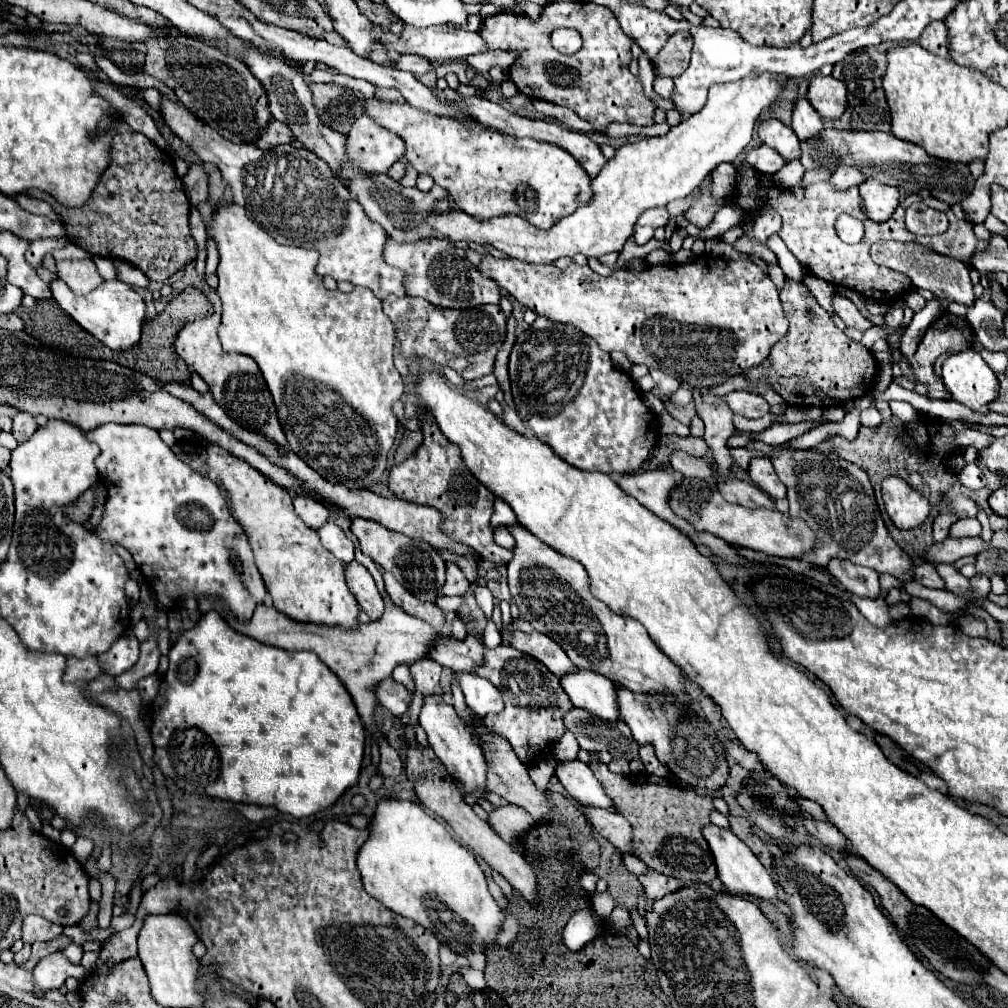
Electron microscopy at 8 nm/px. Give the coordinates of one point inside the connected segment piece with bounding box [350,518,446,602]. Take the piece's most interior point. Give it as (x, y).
(420, 568)

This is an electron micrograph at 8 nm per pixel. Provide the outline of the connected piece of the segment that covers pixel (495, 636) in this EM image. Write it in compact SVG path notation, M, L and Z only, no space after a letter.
M488 622L488 624L484 626L482 642L484 642L486 648L496 648L496 646L502 642L502 638L500 638L500 630L498 630L498 626L496 626L494 622Z

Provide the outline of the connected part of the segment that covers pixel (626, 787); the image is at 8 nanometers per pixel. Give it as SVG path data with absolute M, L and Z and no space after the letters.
M594 756L590 768L604 786L608 798L614 800L616 812L632 824L634 854L642 862L646 862L652 870L660 874L682 880L684 884L710 884L718 876L714 856L708 848L706 838L702 836L702 828L712 824L710 814L716 810L710 796L674 786L664 778L652 778L650 774L612 774L608 766L598 762Z

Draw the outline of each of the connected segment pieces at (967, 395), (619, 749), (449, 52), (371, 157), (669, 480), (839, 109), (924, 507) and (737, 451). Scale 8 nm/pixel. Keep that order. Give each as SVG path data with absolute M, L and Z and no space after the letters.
M976 350L952 354L942 364L942 380L952 400L982 410L998 396L998 378Z
M572 708L566 712L566 728L576 734L580 748L584 750L606 750L614 758L624 758L628 762L640 758L640 746L630 734L630 728L622 724L602 724L602 720L594 720L590 712L582 712L580 708Z
M374 26L374 38L378 42L390 44L396 48L400 54L420 54L426 56L432 62L444 62L444 60L458 60L466 58L472 54L482 54L482 52L492 52L486 44L486 40L478 32L468 32L468 30L452 30L452 28L416 28L416 26L406 26L400 36L394 36L390 30Z
M360 116L348 132L348 162L354 172L386 174L394 160L404 156L404 142L398 134L376 124L370 116Z
M674 468L624 474L618 478L618 486L622 486L626 494L636 498L642 506L646 506L650 512L654 512L662 520L686 532L690 524L684 522L680 516L676 516L668 506L668 492L672 492L680 482L682 482L682 474Z
M814 74L810 78L806 98L816 108L816 112L820 112L824 120L834 120L842 116L846 108L846 86L842 80L836 80L832 76Z
M886 478L882 482L882 498L886 512L898 528L916 528L932 512L932 502L918 490L910 488L902 478Z
M732 448L730 450L732 452L732 458L738 462L738 466L740 468L748 468L748 464L750 464L750 460L754 458L754 452L750 452L750 450L744 450L744 448Z

